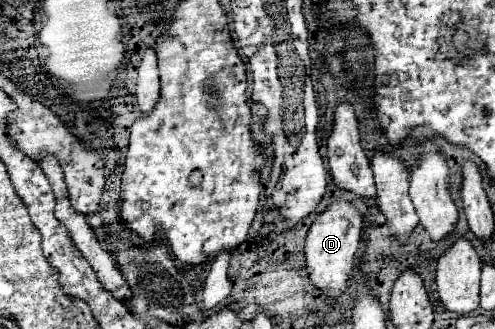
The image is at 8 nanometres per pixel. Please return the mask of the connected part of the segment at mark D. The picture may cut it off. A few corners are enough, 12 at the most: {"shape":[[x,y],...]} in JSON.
{"shape":[[334,200],[304,248],[314,288],[338,298],[350,286],[362,216]]}

